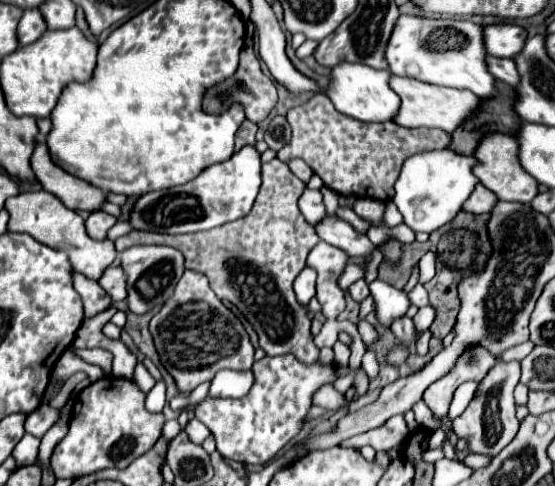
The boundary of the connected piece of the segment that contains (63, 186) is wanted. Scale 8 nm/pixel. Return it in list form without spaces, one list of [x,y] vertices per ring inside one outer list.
[[[38,136],[38,146],[32,154],[32,168],[42,188],[58,196],[72,210],[96,212],[96,210],[102,210],[102,204],[108,200],[104,190],[58,168],[50,160],[50,154],[42,136]]]

